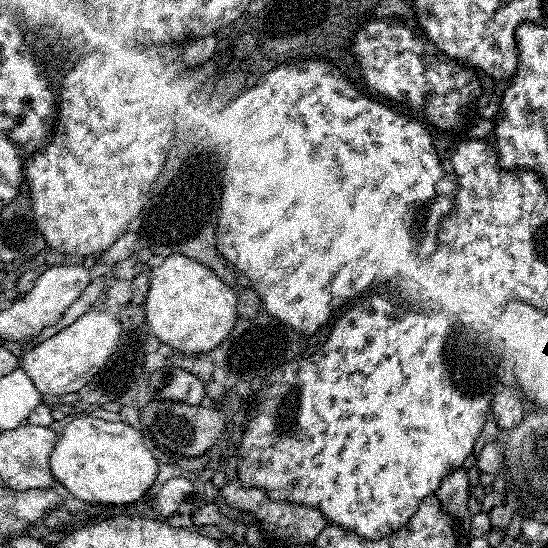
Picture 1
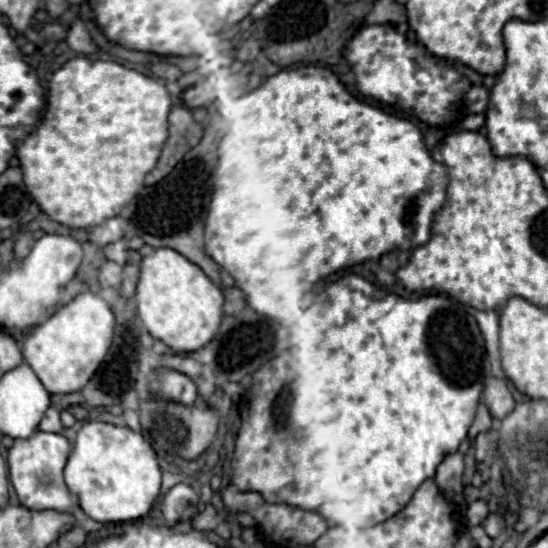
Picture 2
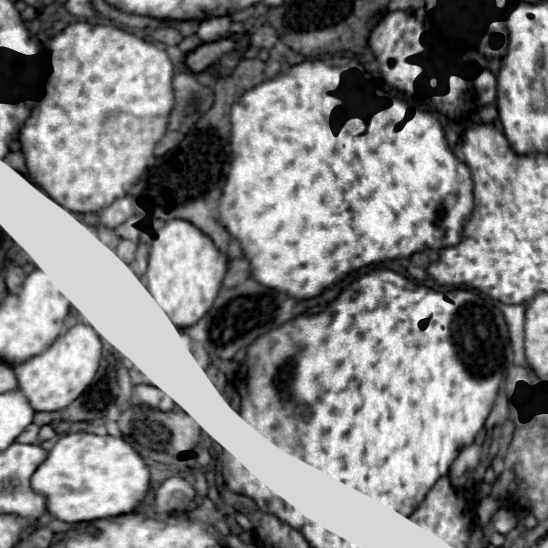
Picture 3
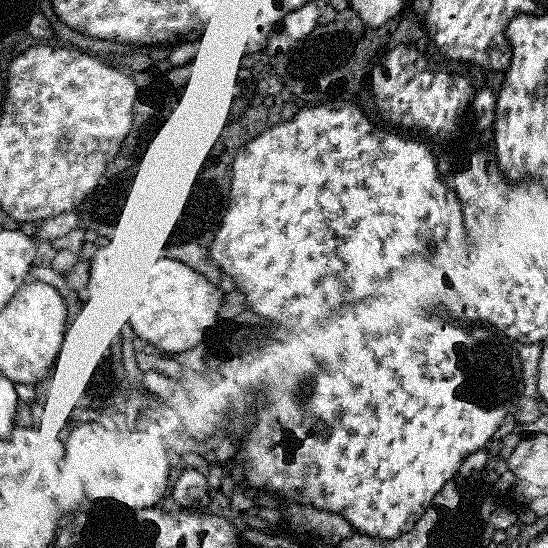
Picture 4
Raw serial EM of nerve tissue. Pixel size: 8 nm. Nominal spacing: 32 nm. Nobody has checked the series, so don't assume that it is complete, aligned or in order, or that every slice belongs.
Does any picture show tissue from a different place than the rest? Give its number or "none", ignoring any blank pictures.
none

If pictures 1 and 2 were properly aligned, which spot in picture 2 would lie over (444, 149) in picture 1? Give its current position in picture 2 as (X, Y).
(435, 143)

